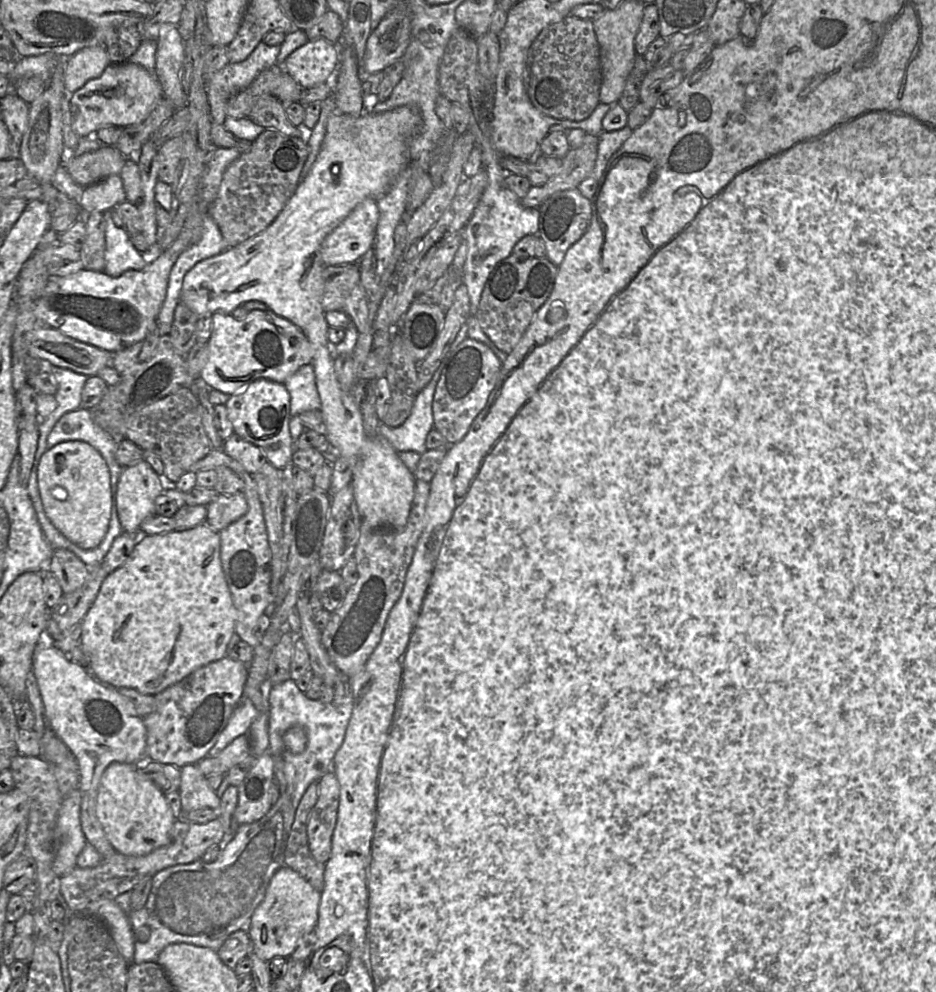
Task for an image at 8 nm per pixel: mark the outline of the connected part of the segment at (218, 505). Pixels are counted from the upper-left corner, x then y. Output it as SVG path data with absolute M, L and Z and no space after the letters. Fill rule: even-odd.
M243 492L234 494L219 493L207 505L206 522L215 530L222 530L232 522L241 518L248 510L248 504Z

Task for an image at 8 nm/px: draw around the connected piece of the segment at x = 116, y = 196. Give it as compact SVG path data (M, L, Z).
M110 175L85 187L81 198L81 208L85 213L93 211L104 213L116 208L123 201L126 201L123 182L119 175Z

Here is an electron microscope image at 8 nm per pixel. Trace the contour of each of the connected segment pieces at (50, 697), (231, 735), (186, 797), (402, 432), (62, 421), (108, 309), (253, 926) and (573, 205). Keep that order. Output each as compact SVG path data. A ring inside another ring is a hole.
M44 636L34 649L32 671L38 683L46 717L53 731L77 760L81 793L80 821L84 836L102 859L110 857L116 851L108 841L96 816L99 781L111 763L135 764L146 756L144 720L132 703L116 688L101 684L102 682L91 672L73 662Z
M244 697L234 708L227 725L220 733L216 743L209 750L208 756L217 756L235 738L241 735L247 735L252 722L259 713L252 701Z
M187 764L180 768L181 782L178 793L181 800L182 814L209 807L220 809L221 799L213 791L196 764Z
M440 364L430 382L418 392L411 413L401 426L397 428L390 428L385 423L381 423L379 425L380 435L384 437L397 452L413 451L421 455L428 450L426 447L426 438L428 433L434 428L434 394L445 366L446 364Z
M79 407L74 411L65 413L57 421L52 431L48 435L47 446L48 448L51 448L58 443L69 440L80 440L93 446L102 455L102 457L106 461L106 464L110 468L109 471L111 475L111 508L112 508L112 503L114 502L112 492L114 492L114 494L116 495L118 479L123 469L123 467L115 459L115 452L117 449L118 439L125 439L125 438L113 436L110 432L103 429L93 420L91 410Z
M194 203L178 237L169 248L148 257L143 269L127 270L117 277L85 268L68 276L50 276L34 305L39 324L112 354L143 340L155 327L174 263L185 249L201 240L202 234L202 215Z
M286 865L279 868L271 878L265 897L248 925L247 933L257 956L267 962L276 957L291 958L301 938L315 931L320 903L321 892L303 876Z
M578 189L557 192L542 203L539 208L538 236L545 243L546 257L559 266L569 250L586 232L592 218L592 202L582 196Z

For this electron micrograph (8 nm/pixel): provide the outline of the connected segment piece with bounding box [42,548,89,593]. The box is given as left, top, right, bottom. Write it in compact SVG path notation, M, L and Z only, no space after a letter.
M63 548L54 550L42 573L45 571L55 575L63 593L71 593L80 588L89 573L86 564L77 555Z

